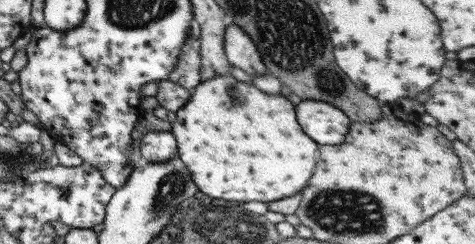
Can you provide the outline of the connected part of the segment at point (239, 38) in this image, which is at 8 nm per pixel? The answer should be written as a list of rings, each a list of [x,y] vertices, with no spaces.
[[[231,22],[224,33],[224,52],[229,63],[240,67],[253,77],[267,72],[266,65],[263,65],[259,57],[256,43],[241,27]]]

